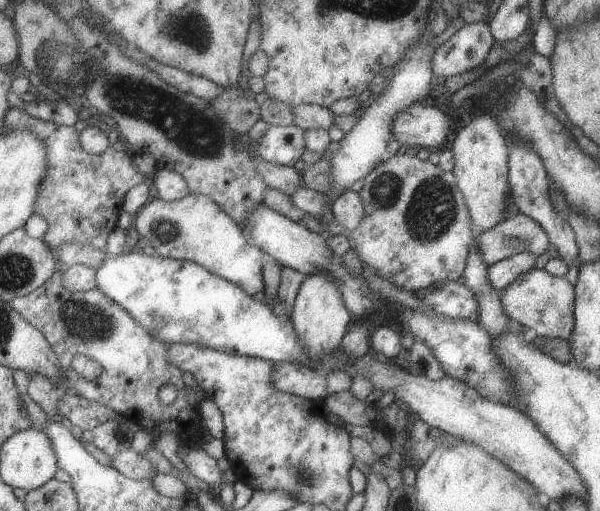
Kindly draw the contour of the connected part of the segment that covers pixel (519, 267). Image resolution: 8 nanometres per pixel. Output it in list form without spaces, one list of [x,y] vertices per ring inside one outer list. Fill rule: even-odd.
[[[520,252],[506,259],[494,262],[486,268],[486,279],[492,289],[506,289],[516,277],[535,268],[536,256],[528,252]]]

